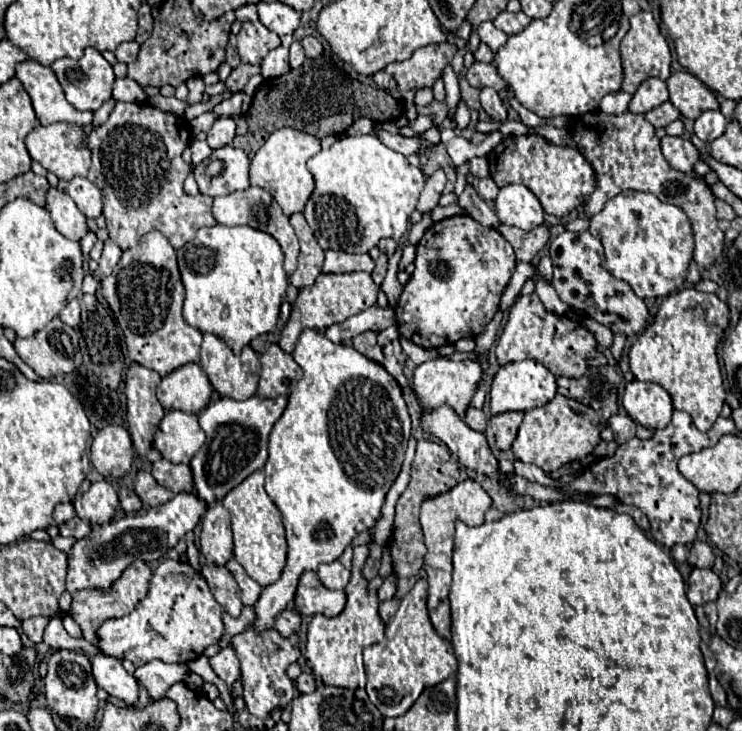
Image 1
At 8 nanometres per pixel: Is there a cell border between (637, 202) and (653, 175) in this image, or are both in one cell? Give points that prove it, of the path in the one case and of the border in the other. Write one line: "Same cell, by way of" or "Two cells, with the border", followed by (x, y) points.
Two cells, with the border (599, 213), (607, 204), (607, 201), (629, 189), (653, 193), (659, 201), (677, 205), (680, 208)

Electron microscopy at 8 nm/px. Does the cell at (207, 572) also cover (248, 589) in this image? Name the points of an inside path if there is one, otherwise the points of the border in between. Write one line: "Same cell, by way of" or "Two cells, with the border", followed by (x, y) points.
Two cells, with the border (225, 566), (237, 582), (238, 596), (241, 598), (244, 606)

